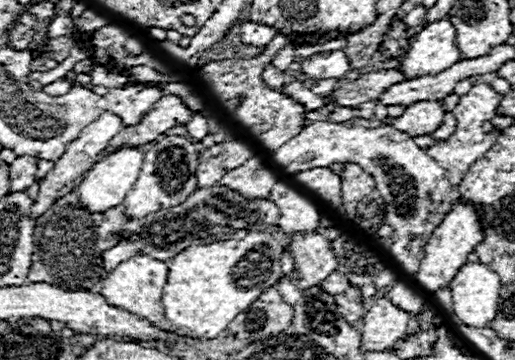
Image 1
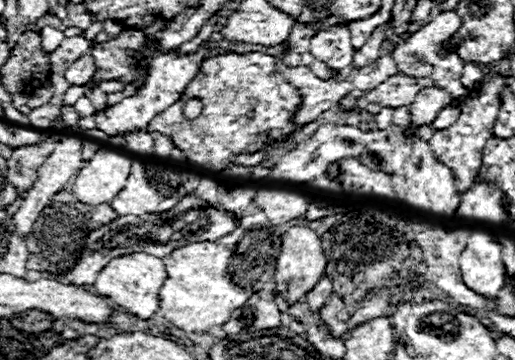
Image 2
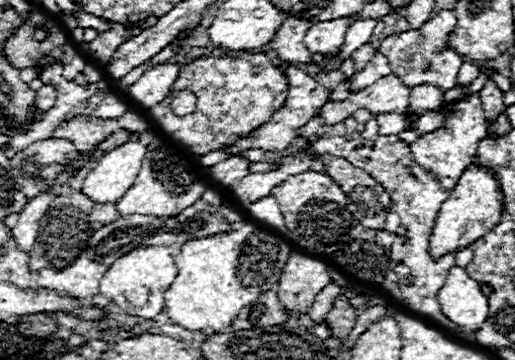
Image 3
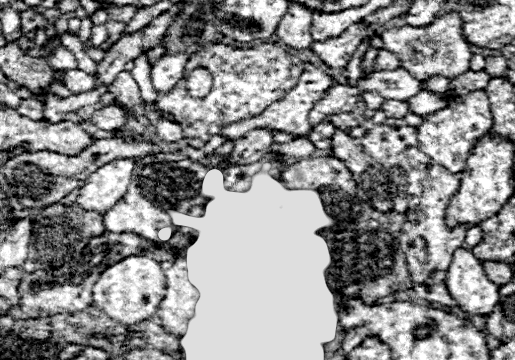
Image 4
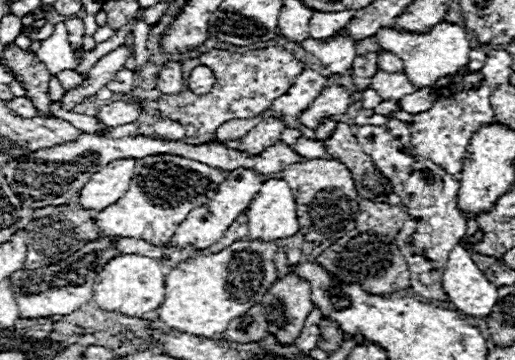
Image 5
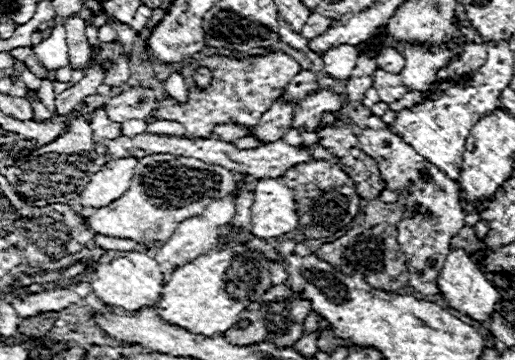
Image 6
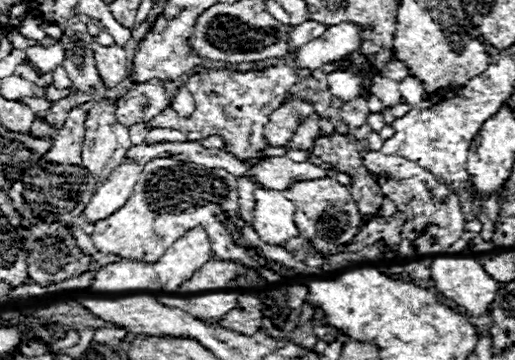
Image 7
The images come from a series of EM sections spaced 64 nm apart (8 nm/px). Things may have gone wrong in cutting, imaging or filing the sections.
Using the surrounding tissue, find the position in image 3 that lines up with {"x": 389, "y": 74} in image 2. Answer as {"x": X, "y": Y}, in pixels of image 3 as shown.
{"x": 384, "y": 74}

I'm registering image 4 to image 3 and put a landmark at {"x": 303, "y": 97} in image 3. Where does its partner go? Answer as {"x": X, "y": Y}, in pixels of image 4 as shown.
{"x": 314, "y": 83}

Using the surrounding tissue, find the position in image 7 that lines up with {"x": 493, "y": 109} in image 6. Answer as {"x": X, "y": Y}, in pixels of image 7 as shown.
{"x": 495, "y": 120}

